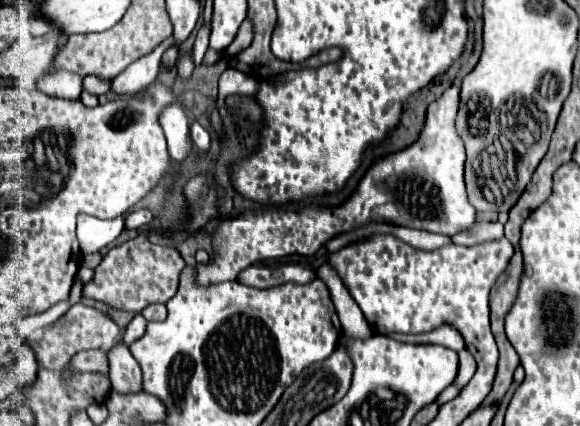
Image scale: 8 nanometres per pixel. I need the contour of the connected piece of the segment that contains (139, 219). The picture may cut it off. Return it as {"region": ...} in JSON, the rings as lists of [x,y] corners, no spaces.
{"region":[[[150,210],[130,212],[130,214],[126,214],[126,228],[128,228],[128,230],[138,230],[140,226],[148,224],[150,220],[152,220],[152,212],[150,212]]]}

